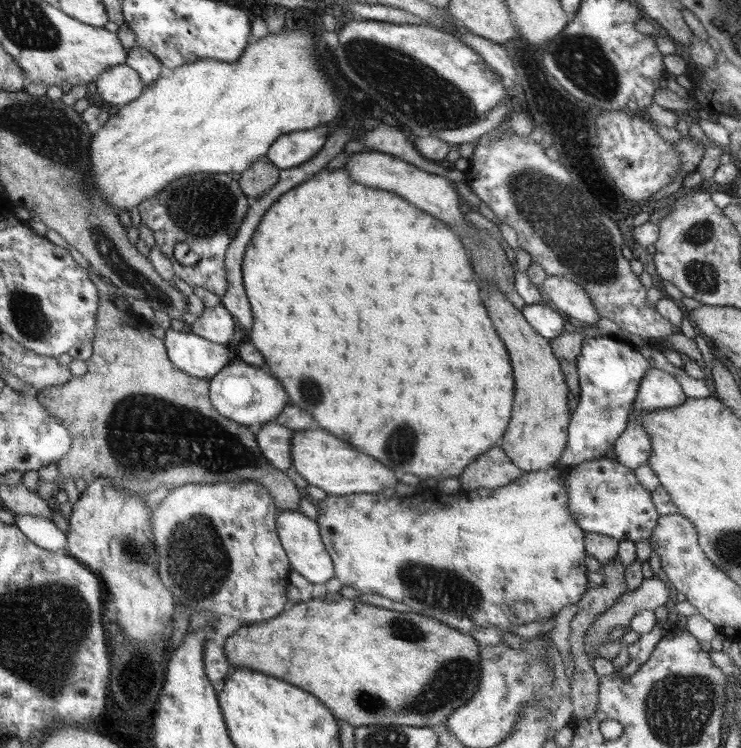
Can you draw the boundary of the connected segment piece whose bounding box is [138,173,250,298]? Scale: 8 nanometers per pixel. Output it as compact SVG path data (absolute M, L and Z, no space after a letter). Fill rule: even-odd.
M198 173L196 175L182 176L169 184L166 190L146 199L138 206L141 222L154 233L155 244L173 263L174 272L185 280L192 288L202 286L222 298L229 290L224 270L224 252L228 252L229 245L237 238L244 218L249 214L248 198L240 192L238 182L232 180L229 174L224 173ZM178 242L187 242L192 253L199 256L194 266L184 266L174 258L173 249Z

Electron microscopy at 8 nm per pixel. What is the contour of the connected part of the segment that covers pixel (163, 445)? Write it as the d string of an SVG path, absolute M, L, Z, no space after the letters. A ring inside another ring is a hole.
M90 274L90 280L98 286L100 305L96 313L96 333L92 356L87 360L87 373L72 377L64 384L52 385L35 393L50 415L57 416L73 435L73 444L67 456L57 464L60 473L56 483L46 483L40 478L38 495L53 501L59 490L65 488L69 478L79 478L89 486L94 480L109 478L123 492L146 493L166 486L176 489L186 484L218 484L220 482L256 482L262 484L273 495L281 511L298 511L300 498L305 494L298 487L292 473L278 470L263 457L257 437L246 425L222 416L214 408L209 396L209 380L190 376L182 372L169 359L168 349L162 338L148 332L140 318L132 318L128 328L128 311L118 310L114 304L116 287L100 279L100 274ZM122 318L122 324L116 322Z

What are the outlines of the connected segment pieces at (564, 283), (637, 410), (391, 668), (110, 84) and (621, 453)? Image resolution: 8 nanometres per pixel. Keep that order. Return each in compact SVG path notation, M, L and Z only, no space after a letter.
M552 275L546 277L540 288L547 303L575 323L591 327L600 320L601 315L580 284Z
M650 368L641 380L632 411L634 414L646 414L664 408L674 408L684 404L687 399L674 375L661 369Z
M338 593L294 604L288 612L278 616L278 620L241 626L224 644L231 665L254 668L268 676L290 680L290 684L298 684L298 688L306 688L306 692L314 692L318 700L326 700L326 704L338 712L340 720L346 720L356 729L370 724L436 727L447 723L449 716L470 702L481 686L480 648L470 634L464 636L458 629L428 616L354 602Z
M126 63L104 70L95 82L98 94L111 106L124 107L130 104L145 88L142 77Z
M629 417L629 426L622 432L613 450L616 461L635 470L642 464L649 463L653 454L653 444L646 427L638 419Z

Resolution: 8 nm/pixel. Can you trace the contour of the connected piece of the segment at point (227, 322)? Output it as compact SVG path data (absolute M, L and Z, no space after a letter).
M222 303L214 307L206 307L199 317L188 323L187 329L206 340L216 344L227 344L234 338L233 313Z

